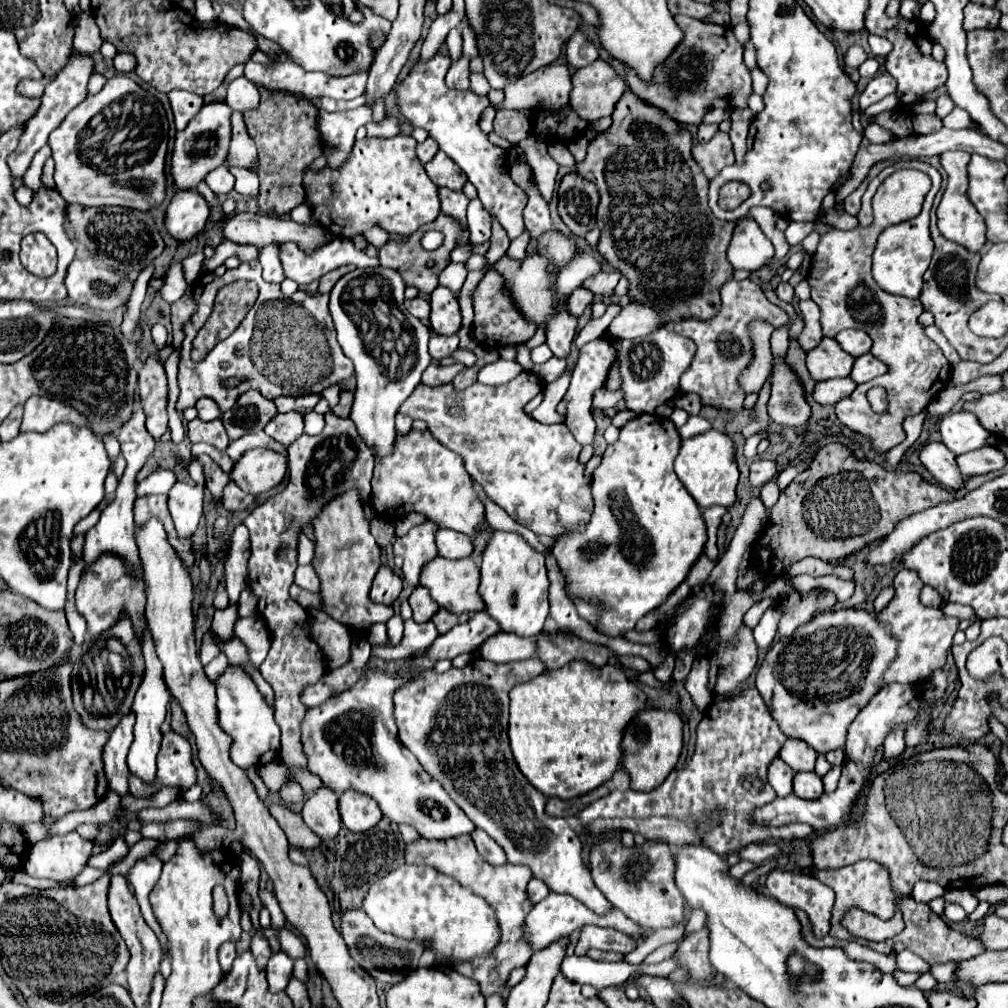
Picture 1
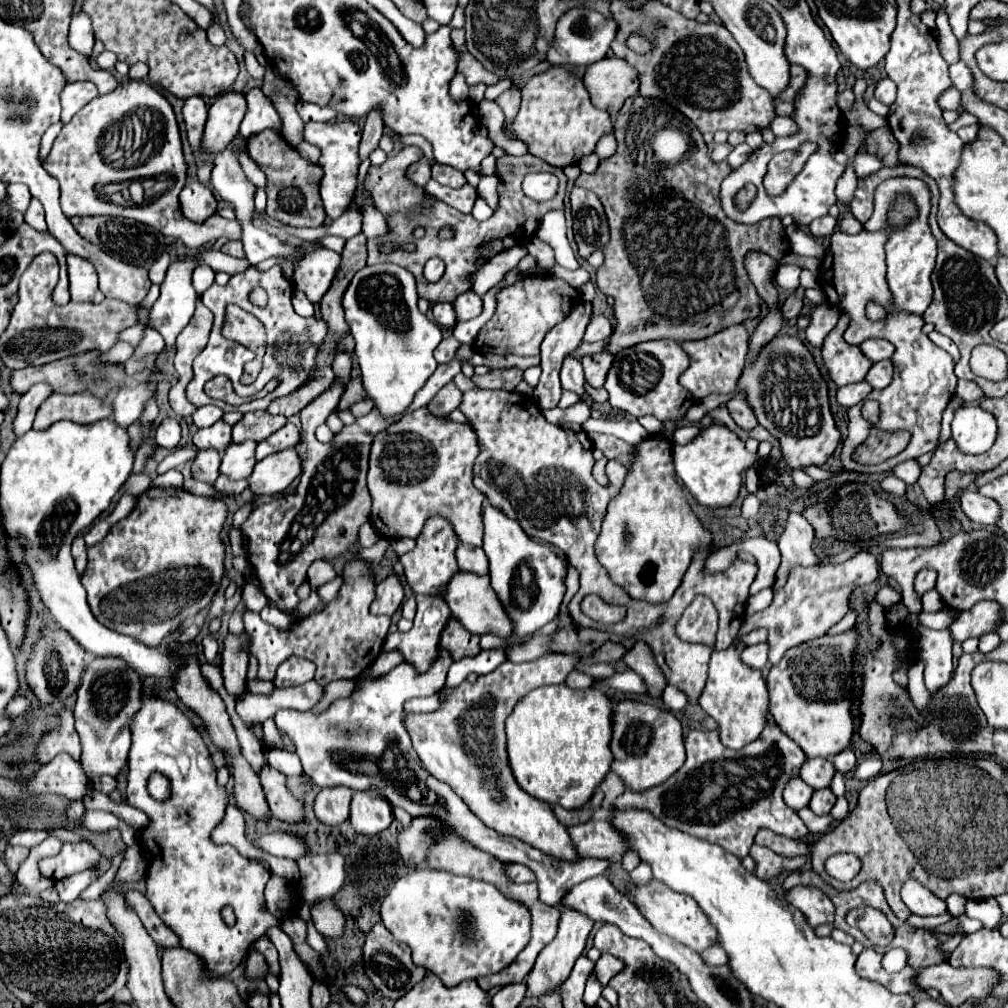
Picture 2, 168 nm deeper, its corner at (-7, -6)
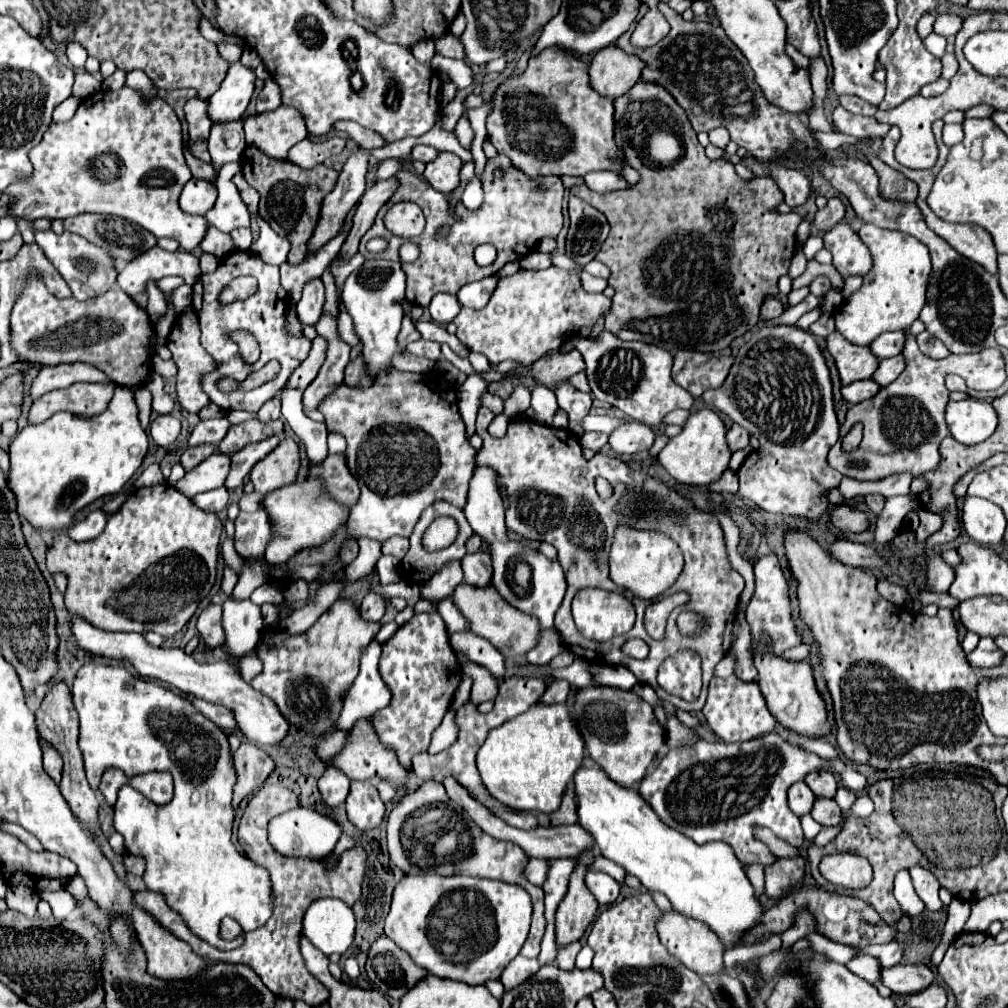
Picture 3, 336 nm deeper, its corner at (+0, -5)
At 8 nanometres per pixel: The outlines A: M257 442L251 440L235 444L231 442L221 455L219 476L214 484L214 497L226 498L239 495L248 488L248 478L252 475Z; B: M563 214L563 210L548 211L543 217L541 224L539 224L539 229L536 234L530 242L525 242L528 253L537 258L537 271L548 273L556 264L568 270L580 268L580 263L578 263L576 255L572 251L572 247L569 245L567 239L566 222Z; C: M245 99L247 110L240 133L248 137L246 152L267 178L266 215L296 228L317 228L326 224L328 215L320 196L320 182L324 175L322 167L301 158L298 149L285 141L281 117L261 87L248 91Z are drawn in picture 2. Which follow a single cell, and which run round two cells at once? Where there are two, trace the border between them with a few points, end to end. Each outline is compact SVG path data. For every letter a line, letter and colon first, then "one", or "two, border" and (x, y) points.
A: two, border (219, 474), (223, 474), (233, 481), (243, 478), (247, 480)
B: two, border (536, 233), (550, 247), (556, 263)
C: two, border (281, 136), (274, 130), (266, 128), (248, 138)

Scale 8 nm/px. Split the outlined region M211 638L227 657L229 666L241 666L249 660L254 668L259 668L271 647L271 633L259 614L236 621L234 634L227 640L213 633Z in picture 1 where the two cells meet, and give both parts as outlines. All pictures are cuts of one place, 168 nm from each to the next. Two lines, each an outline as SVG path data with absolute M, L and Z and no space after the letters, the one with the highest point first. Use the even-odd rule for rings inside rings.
M259 614L240 618L234 626L233 636L238 636L248 651L249 661L259 668L271 647L271 633Z
M212 633L211 638L213 638L213 643L217 645L219 652L224 653L227 657L229 666L241 666L249 660L248 651L238 636L231 636L227 640L222 640L220 636Z

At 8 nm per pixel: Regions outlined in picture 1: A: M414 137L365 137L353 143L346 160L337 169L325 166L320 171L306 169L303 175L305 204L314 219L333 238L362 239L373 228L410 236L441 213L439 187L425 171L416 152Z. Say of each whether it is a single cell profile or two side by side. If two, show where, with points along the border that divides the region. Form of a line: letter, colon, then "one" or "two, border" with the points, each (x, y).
A: one

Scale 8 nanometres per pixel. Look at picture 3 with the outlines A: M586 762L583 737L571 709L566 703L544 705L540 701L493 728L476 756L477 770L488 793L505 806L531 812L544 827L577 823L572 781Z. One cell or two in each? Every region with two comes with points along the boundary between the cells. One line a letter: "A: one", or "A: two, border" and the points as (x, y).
A: two, border (571, 784), (563, 792), (558, 806), (551, 812), (530, 811)

